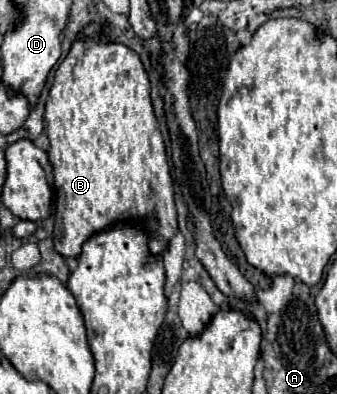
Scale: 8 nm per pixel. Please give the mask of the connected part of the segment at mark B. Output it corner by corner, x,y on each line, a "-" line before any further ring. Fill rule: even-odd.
88,24
80,34
78,40
72,44
68,56
60,62
60,66
56,68
54,74
54,82
46,100
46,132
50,138
50,162
54,168
54,188
56,188
56,226
54,226
54,246
62,256
78,256
82,250
82,244
96,232
112,226
114,222
120,220
138,220
138,218
146,218
148,220
148,228
152,230
152,240
150,240
150,250
154,254
162,254
166,250
168,240
174,236
176,232
176,206
174,206
174,192
172,192
172,178
170,178
170,168
168,168
168,160
166,160
166,148
164,148
164,140
162,134
158,130
158,122
154,116
154,108
152,108
152,100
150,100
150,82
148,82
148,74
140,62
140,56
130,50
124,44
118,42
110,42
110,40
102,40
100,36
100,24

